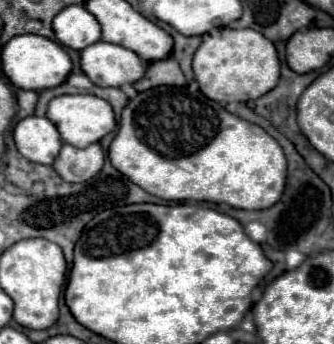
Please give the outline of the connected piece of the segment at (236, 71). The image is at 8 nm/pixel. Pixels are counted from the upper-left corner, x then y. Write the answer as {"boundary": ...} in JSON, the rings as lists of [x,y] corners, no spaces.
{"boundary":[[[224,28],[214,36],[204,36],[194,54],[192,68],[202,94],[218,104],[256,100],[270,92],[280,80],[280,60],[274,44],[252,28]]]}

